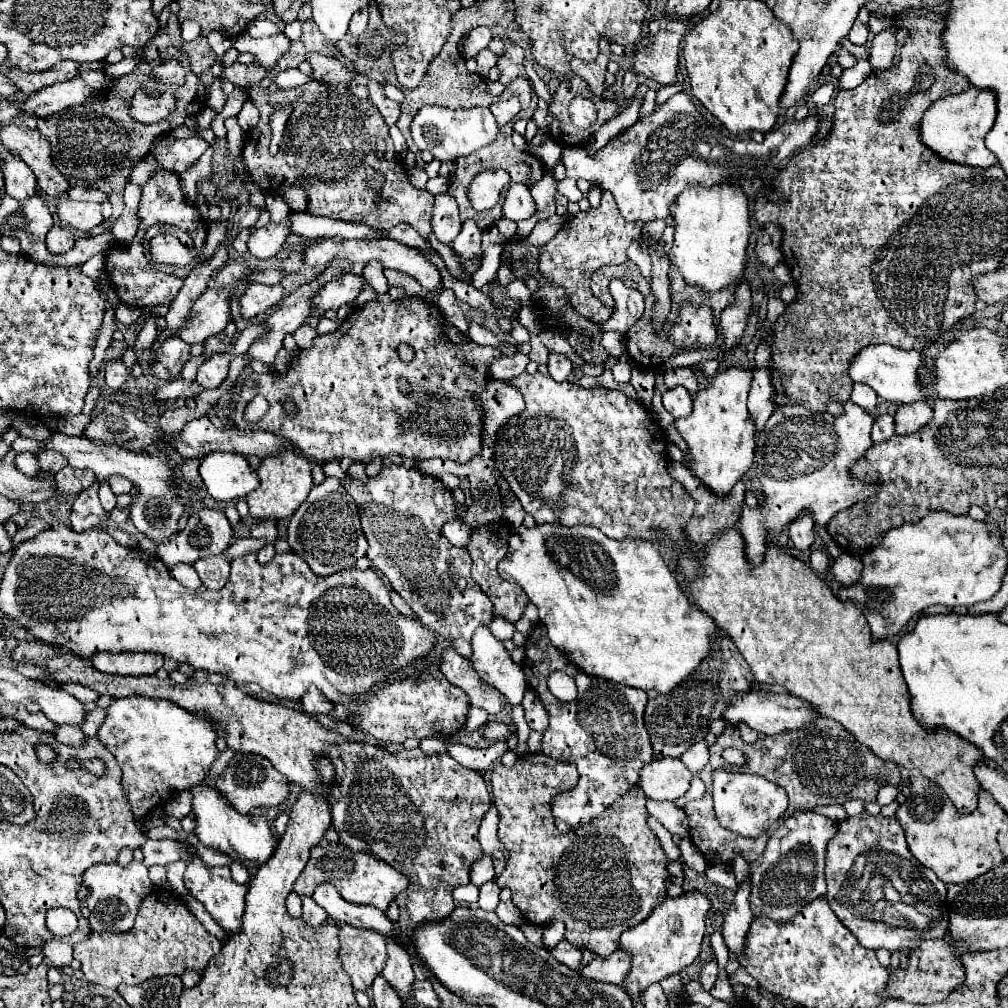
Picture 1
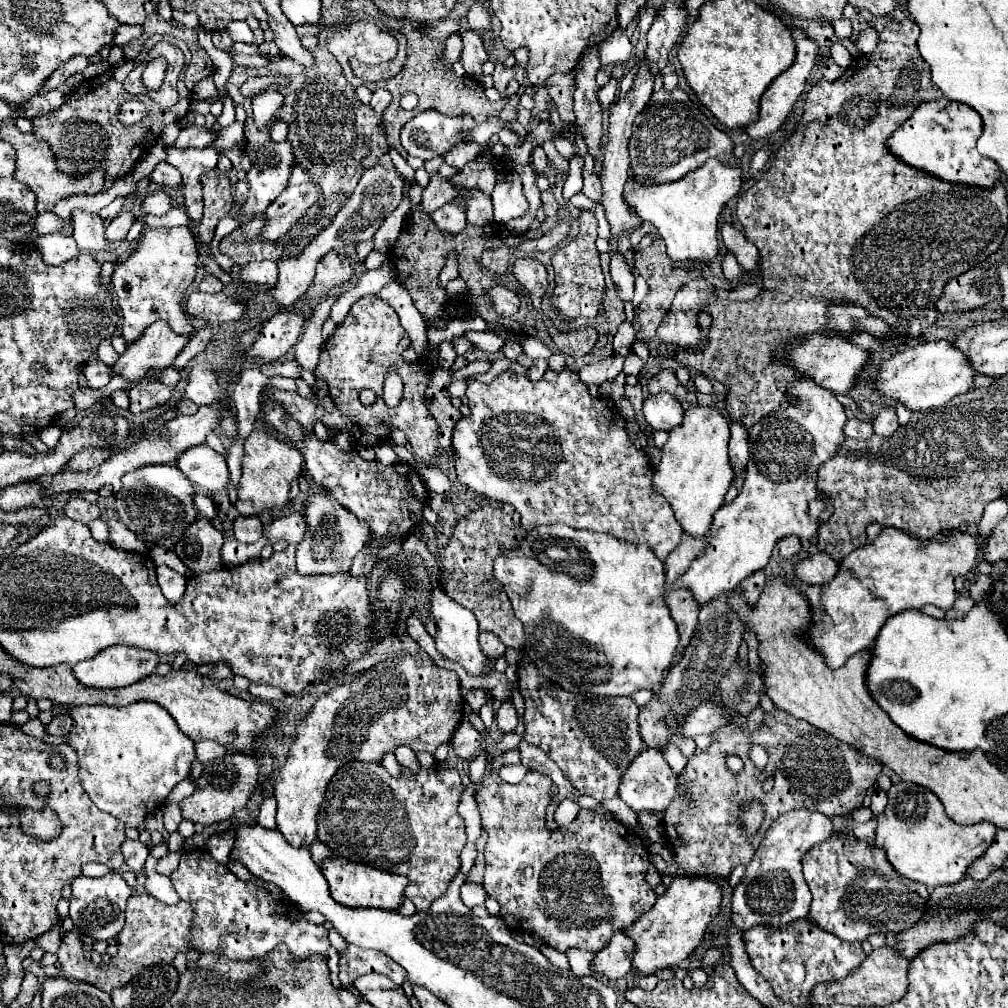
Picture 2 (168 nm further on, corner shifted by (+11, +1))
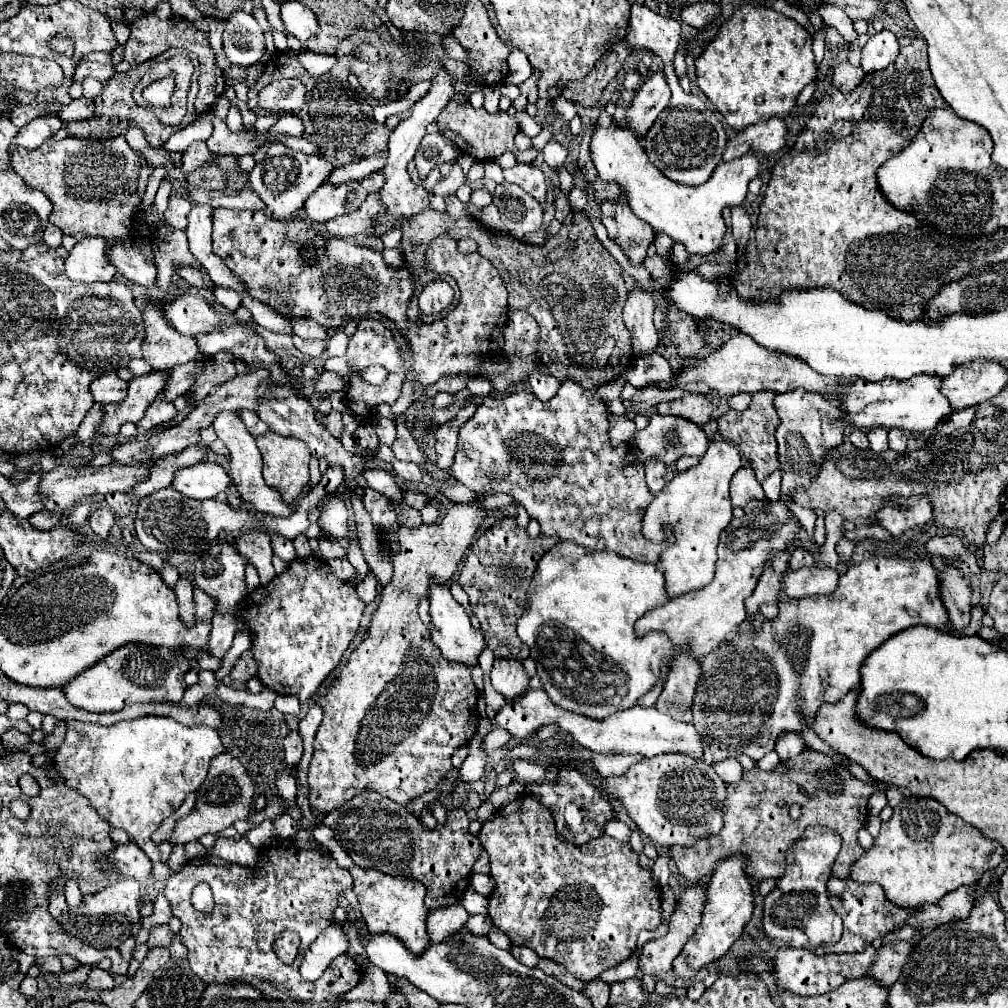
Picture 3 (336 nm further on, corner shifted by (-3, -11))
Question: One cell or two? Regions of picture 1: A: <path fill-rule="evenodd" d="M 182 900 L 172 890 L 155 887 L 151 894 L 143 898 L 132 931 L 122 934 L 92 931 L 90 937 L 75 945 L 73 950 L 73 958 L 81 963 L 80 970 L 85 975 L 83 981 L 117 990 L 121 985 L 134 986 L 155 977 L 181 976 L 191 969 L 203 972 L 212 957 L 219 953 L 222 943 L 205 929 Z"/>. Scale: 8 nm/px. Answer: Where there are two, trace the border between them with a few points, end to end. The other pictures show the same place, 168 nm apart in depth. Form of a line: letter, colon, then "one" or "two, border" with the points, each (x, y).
A: one

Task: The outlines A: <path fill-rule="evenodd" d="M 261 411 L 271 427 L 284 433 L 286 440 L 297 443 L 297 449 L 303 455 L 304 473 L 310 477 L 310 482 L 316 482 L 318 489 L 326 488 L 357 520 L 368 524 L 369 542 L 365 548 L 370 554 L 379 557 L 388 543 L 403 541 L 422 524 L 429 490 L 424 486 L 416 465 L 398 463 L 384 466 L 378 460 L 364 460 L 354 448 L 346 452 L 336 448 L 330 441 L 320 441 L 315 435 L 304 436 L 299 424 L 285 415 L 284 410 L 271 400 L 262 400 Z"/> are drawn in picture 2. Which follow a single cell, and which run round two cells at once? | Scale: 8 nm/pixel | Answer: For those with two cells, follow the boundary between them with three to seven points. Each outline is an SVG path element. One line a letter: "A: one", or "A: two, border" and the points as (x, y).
A: one

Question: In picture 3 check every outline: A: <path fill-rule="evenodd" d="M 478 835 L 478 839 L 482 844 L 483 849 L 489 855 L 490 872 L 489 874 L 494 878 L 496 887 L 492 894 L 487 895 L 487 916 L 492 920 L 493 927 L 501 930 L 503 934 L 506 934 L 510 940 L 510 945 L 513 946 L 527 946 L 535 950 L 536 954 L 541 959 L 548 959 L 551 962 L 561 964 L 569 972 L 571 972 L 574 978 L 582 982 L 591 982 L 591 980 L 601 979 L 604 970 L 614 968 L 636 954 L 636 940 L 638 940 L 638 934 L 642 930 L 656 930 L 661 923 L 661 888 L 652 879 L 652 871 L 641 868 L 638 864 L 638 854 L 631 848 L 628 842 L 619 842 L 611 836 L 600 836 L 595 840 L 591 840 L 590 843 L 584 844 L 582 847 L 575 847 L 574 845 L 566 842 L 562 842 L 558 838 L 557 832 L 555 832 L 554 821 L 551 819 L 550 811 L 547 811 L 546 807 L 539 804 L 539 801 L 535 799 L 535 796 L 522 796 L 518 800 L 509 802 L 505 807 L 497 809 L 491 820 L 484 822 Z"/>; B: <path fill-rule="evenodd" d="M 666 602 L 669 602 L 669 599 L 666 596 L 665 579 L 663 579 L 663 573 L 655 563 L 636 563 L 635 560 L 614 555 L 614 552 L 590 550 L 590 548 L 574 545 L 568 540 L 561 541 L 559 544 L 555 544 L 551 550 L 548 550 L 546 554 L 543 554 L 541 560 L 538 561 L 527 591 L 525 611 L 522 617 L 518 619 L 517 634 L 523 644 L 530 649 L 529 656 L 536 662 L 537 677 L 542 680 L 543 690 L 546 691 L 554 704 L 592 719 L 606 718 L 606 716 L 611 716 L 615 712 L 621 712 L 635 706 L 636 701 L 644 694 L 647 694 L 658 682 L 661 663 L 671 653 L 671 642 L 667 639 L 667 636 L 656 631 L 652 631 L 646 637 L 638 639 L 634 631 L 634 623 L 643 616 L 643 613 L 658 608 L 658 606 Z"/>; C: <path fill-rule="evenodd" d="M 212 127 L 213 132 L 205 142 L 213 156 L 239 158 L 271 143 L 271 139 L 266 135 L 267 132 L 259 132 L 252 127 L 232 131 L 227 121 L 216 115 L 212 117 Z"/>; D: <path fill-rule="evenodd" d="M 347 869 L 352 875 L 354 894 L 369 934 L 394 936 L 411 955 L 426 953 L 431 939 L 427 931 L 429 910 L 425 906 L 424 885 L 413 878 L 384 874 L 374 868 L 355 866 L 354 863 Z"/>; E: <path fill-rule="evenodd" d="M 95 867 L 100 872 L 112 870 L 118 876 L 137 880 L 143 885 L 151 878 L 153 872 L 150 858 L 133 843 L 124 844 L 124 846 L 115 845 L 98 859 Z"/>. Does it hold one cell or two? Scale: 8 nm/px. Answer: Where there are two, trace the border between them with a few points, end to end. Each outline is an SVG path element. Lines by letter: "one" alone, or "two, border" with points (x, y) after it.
A: one
B: one
C: one
D: one
E: one

